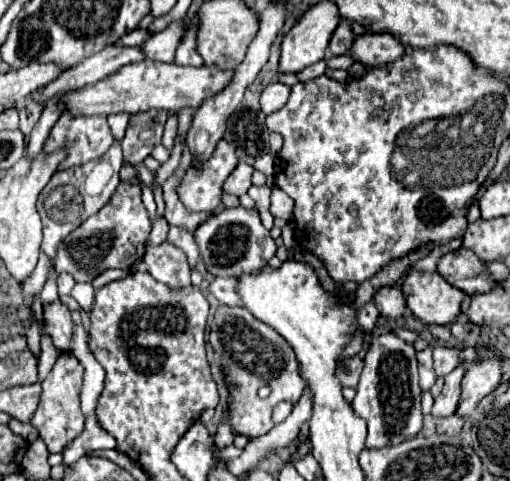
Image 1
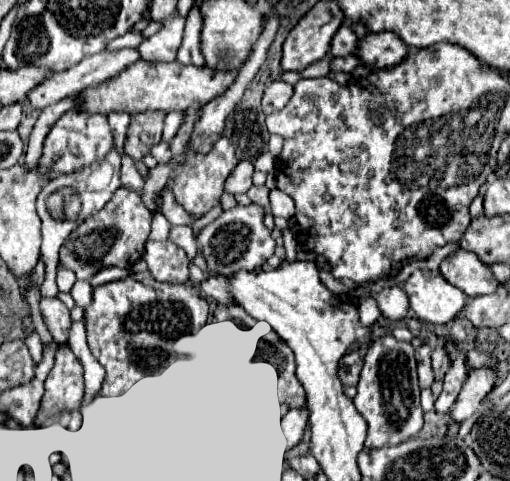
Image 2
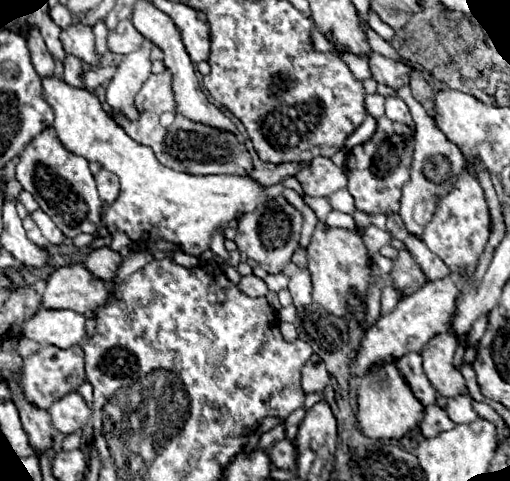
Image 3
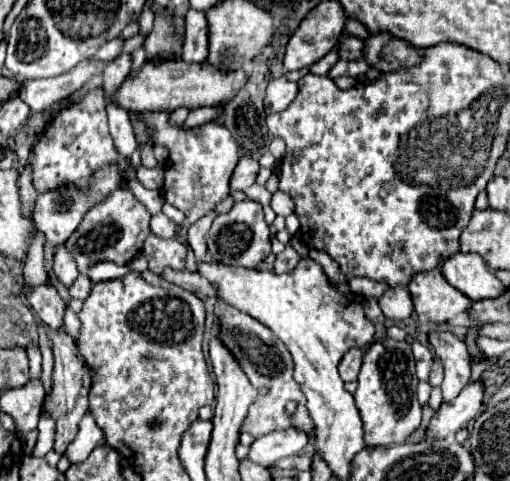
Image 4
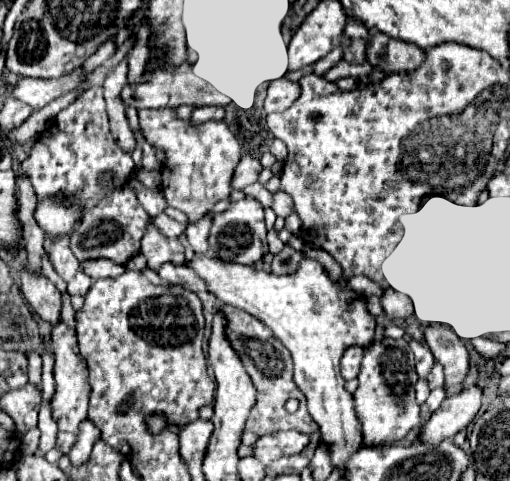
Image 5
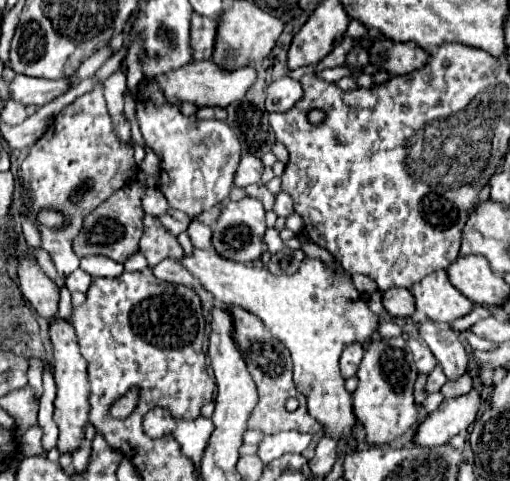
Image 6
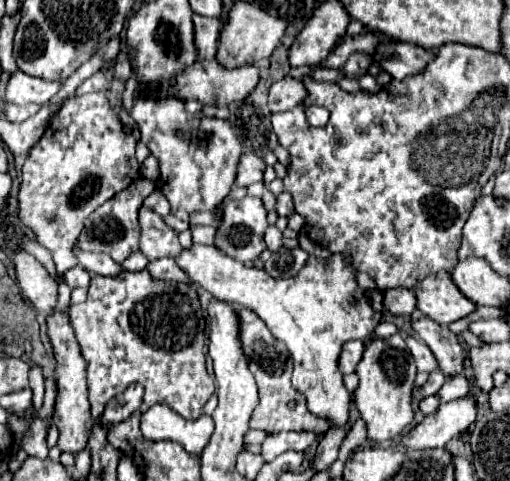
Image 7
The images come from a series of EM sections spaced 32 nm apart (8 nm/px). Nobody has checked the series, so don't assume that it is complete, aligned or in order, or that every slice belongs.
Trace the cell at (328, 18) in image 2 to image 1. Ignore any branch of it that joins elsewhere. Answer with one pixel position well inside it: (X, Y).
(305, 45)

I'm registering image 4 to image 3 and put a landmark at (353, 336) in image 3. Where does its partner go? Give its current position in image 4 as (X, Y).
(224, 107)

